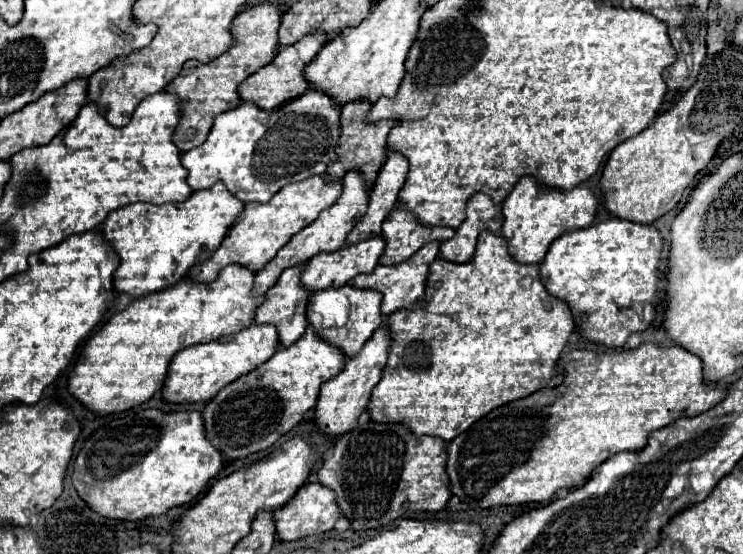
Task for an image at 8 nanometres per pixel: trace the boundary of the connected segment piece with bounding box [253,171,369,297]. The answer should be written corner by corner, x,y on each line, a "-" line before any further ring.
349,171
345,177
343,177
343,193
339,195
339,199
329,207
325,209
311,225
307,225
303,231
299,231
279,253
277,257
273,257
265,269
261,269
257,275
255,275
255,285
253,285
253,297
257,295
265,295
269,287
273,287
277,283
277,279
281,277
281,273
289,267
297,267
297,265
305,265
309,259
313,259
315,255
327,251
327,253
333,253
337,249
341,249
345,245
345,239
349,235
349,231
353,229
353,225
365,215
367,211
367,201
369,201
369,191
365,187
365,179
361,177
361,173
357,171

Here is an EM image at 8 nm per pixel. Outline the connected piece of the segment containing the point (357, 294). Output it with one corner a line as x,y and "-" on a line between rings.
351,285
341,287
345,295
349,295
351,303
351,315
345,327
341,329
321,329
319,315
307,309
307,319
309,325
315,327
317,337
323,341
339,347
345,357
353,357
361,351
363,343
371,339
371,335
383,325
383,313
381,313
381,293
371,291
371,289
355,289

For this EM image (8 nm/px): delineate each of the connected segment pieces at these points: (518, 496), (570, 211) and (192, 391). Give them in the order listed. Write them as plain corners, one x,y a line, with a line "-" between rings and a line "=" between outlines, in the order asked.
643,343
637,349
619,353
619,351
605,351
605,353
591,353
587,349
579,349
579,351
569,351
567,355
561,357
559,367
565,375
563,385
559,385
557,389
541,389
525,399
513,401
509,405
503,405
499,409
495,409
493,413
485,415
483,419
479,419
473,427
469,427
465,433
461,433
459,437
455,437
451,443
447,443
445,451
447,451
447,475
449,475
449,485
451,485
451,493
455,497
459,497
461,501
479,501
479,507
497,507
497,505
521,505
521,503
547,503
555,497
557,489
573,489
585,483
587,475
601,465
603,461
607,461
611,455
619,453
619,451
641,451
643,445
647,443
647,437
651,431
663,429
667,425
671,425
673,421
677,421
679,417
695,417
699,413
709,411
713,405
717,405
725,395
727,389
725,387
717,387
715,383
705,383
703,375
701,375
701,361
691,355
689,351
681,349
681,347
657,347
653,343
=
523,177
503,203
503,229
501,235
507,239
509,253
519,263
537,265
545,257
549,245
567,231
585,229
593,223
597,213
597,199
587,187
575,187
571,191
545,189
533,177
=
251,325
231,337
221,337
211,343
185,347
179,351
167,369
163,381
163,401
167,403
207,403
213,399
223,385
247,375
263,361
267,361
279,345
277,329
273,325

